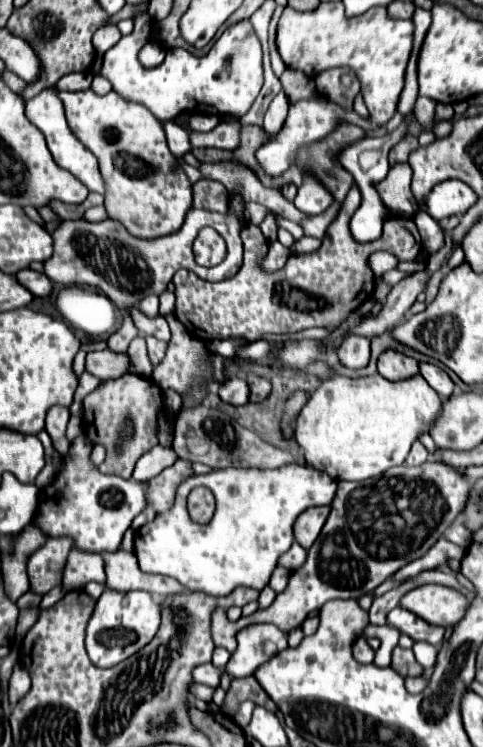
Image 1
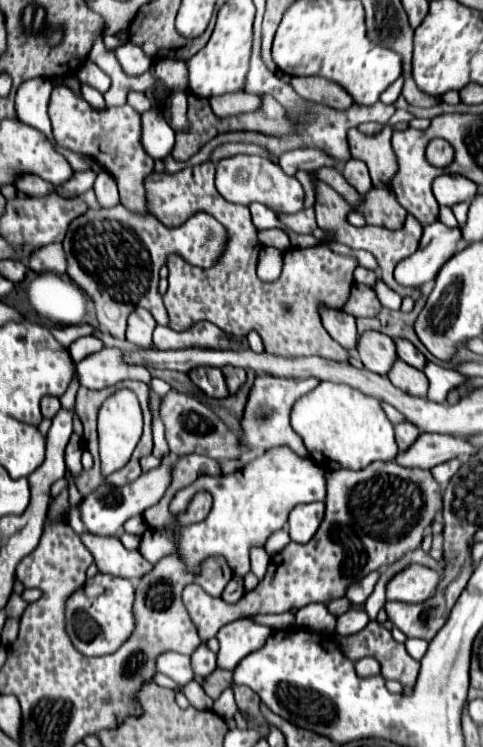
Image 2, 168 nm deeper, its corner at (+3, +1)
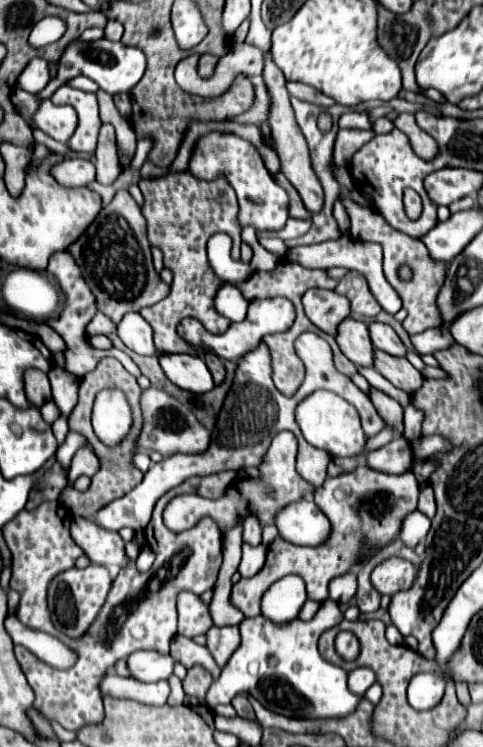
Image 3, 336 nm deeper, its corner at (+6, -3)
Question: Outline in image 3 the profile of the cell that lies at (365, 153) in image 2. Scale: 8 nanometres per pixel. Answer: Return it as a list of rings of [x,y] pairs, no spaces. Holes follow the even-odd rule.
[[[340,129],[334,143],[334,163],[344,165],[352,159],[352,153],[360,149],[360,145],[368,143],[374,137],[372,131],[356,131],[356,129]]]

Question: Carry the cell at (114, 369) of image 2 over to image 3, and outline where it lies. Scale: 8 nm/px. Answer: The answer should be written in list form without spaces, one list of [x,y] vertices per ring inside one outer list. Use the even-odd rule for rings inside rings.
[[[68,251],[54,253],[54,255],[50,257],[50,263],[48,263],[48,269],[46,269],[46,271],[56,277],[56,281],[58,281],[58,285],[60,285],[62,293],[66,295],[66,303],[64,303],[64,309],[62,309],[60,317],[46,321],[46,323],[64,339],[64,345],[66,345],[66,349],[64,349],[66,369],[68,369],[72,375],[84,377],[86,373],[90,373],[90,371],[98,365],[100,359],[104,359],[104,357],[116,357],[116,359],[126,367],[126,371],[128,371],[130,375],[140,377],[140,369],[136,367],[136,363],[123,351],[114,347],[109,350],[96,349],[96,347],[92,347],[92,345],[88,343],[86,325],[92,321],[92,317],[96,315],[98,309],[96,309],[96,297],[94,297],[94,293],[90,291],[90,287],[86,285],[84,277],[82,277],[82,271],[80,271],[80,267],[76,265],[74,257],[72,257]]]

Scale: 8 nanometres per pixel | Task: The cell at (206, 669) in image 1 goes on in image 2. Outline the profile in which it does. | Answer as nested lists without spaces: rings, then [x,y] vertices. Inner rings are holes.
[[[163,653],[163,657],[159,657],[159,673],[165,673],[167,677],[183,685],[195,679],[191,659],[179,653]]]

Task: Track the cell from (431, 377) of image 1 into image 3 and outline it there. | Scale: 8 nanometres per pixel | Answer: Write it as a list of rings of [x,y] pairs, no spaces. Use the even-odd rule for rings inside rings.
[[[372,321],[368,325],[368,331],[370,331],[370,339],[372,339],[372,345],[390,353],[390,355],[396,355],[396,357],[404,357],[406,355],[406,349],[400,341],[400,337],[396,335],[396,331],[386,325],[386,323],[378,323],[378,321]]]

